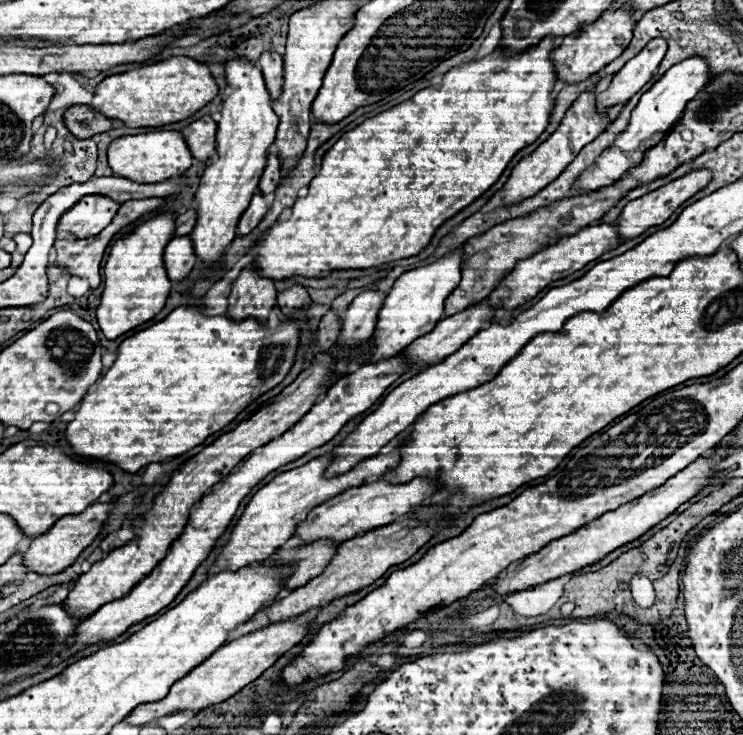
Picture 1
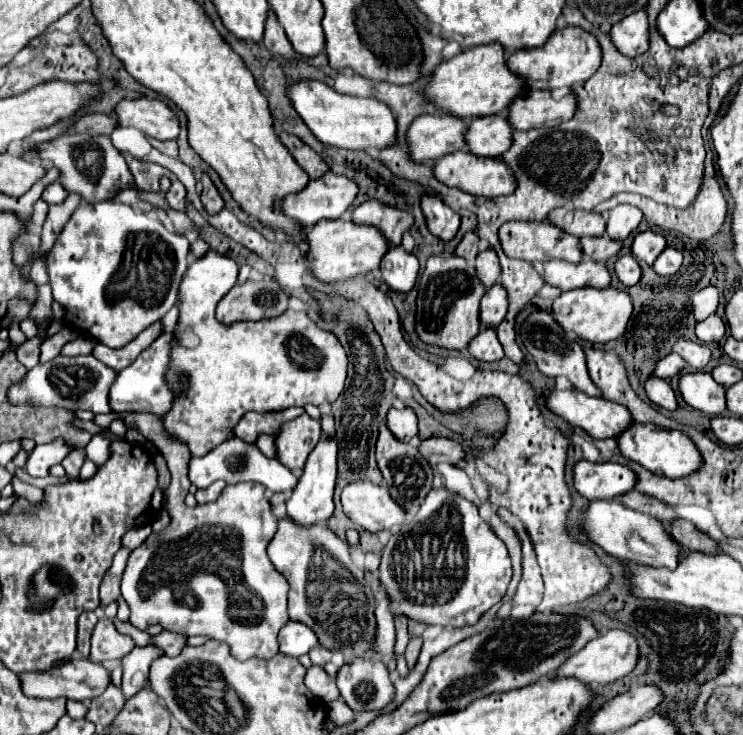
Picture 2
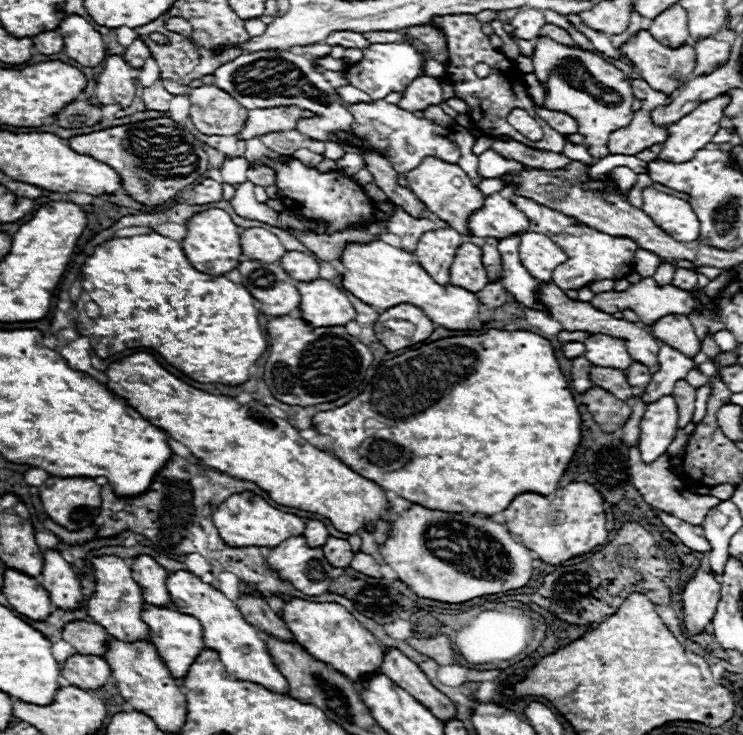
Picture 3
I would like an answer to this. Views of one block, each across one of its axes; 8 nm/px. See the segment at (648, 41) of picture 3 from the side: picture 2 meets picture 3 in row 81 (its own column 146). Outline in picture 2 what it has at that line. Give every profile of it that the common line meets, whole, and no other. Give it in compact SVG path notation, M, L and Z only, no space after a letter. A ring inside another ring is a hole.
M136 646L130 654L126 654L122 658L122 670L124 670L124 676L122 676L122 692L126 698L132 698L134 694L138 694L140 690L146 688L148 684L148 668L150 664L162 656L164 650L158 648L158 646Z

